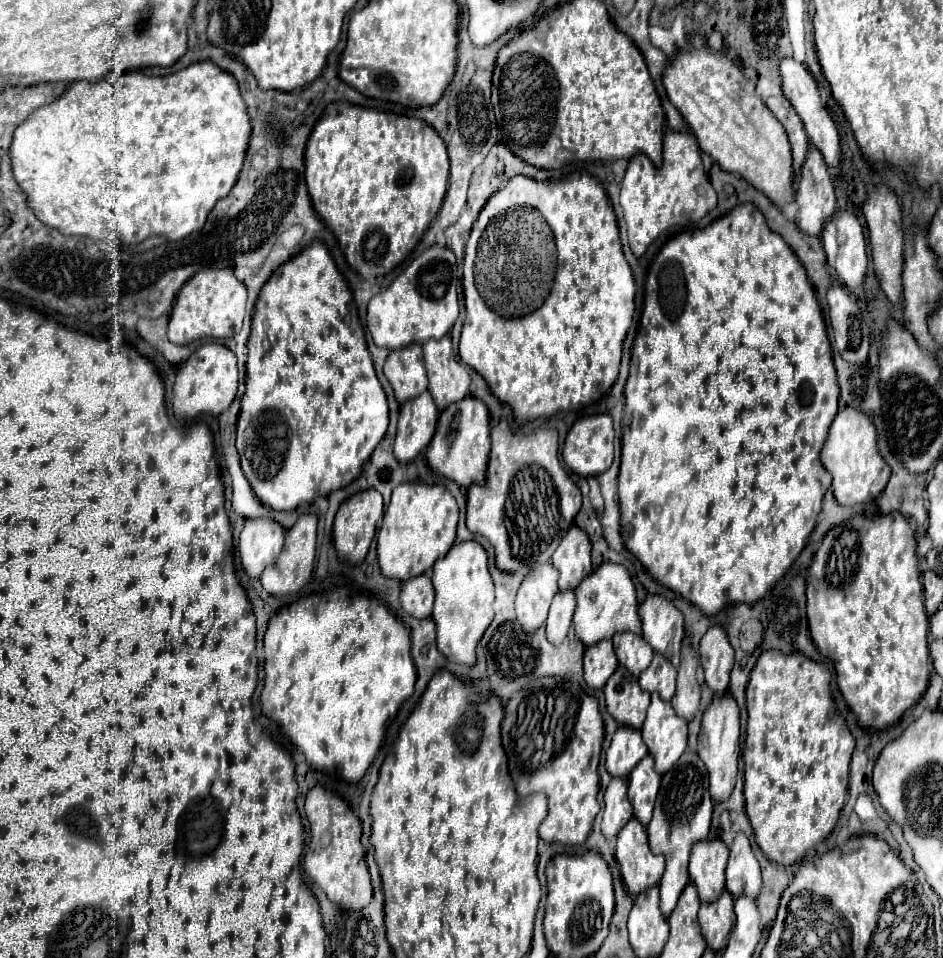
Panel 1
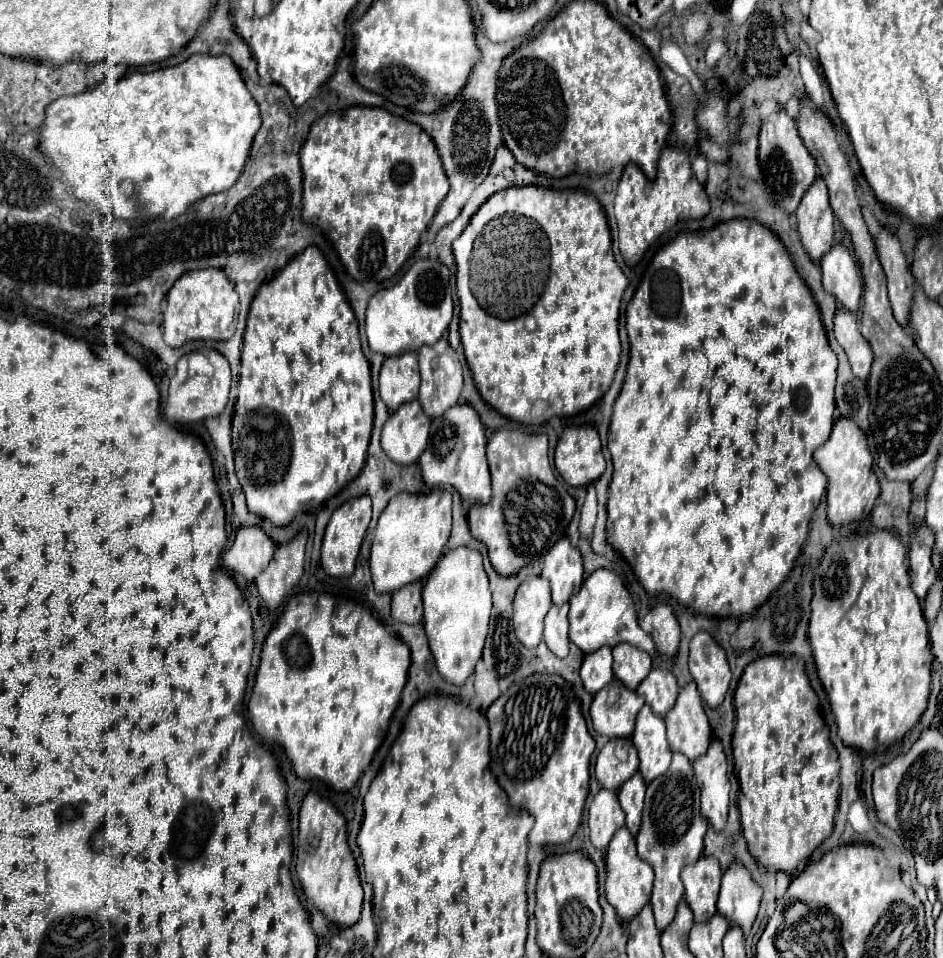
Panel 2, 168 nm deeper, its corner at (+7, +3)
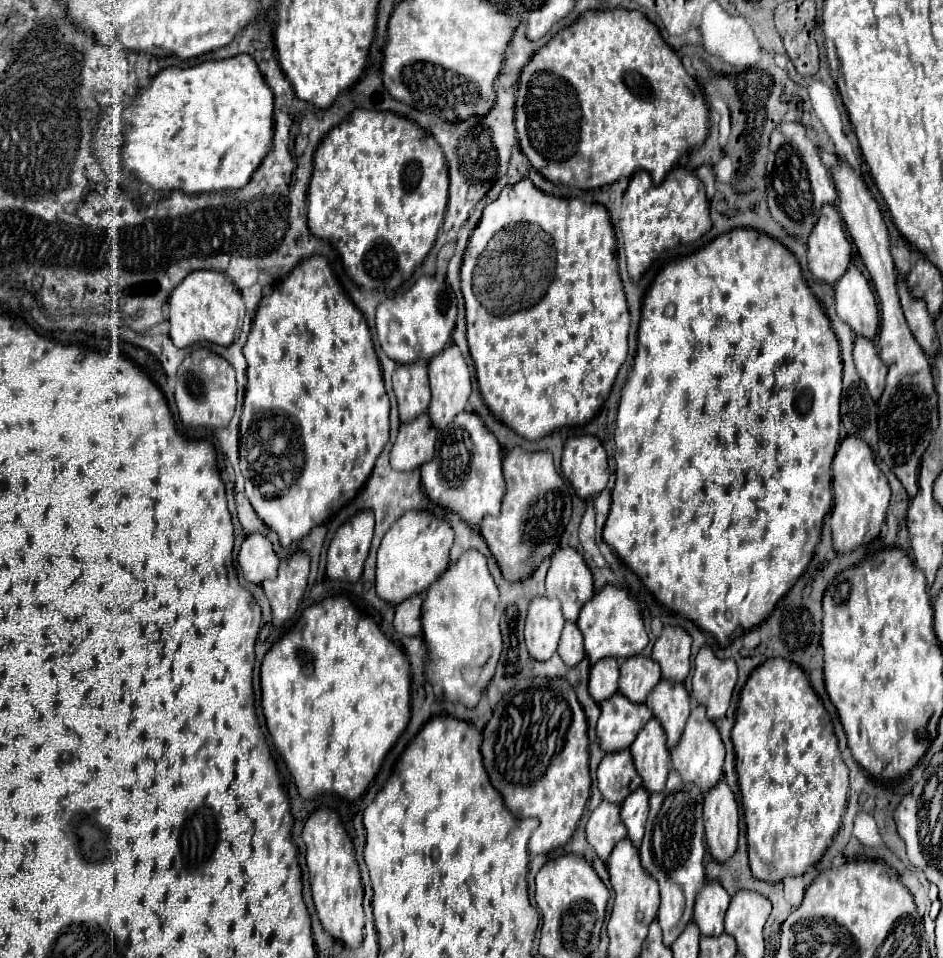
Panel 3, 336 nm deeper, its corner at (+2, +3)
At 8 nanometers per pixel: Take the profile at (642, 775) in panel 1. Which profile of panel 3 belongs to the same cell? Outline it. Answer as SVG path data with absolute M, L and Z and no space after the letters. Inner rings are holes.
M638 787L622 801L622 821L628 829L628 837L636 847L644 837L644 825L648 817L648 797L650 793L644 787Z

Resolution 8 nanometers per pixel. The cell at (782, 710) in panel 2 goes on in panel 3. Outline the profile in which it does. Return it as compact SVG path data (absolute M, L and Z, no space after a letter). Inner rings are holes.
M778 657L754 669L740 693L732 743L748 827L746 839L752 875L770 883L786 875L804 875L810 865L820 861L842 823L848 799L848 767L842 761L830 717L798 665Z

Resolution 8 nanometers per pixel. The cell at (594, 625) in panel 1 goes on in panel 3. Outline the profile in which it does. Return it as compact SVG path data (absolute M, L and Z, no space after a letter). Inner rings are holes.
M604 585L602 589L598 589L594 597L580 609L576 623L584 635L586 655L592 663L604 657L626 659L632 655L640 655L648 645L648 633L644 627L640 605L622 587L616 585Z

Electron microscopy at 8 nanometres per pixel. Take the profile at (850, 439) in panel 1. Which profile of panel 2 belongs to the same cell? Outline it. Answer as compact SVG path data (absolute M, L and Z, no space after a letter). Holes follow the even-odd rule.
M839 419L833 425L833 433L825 445L815 451L815 461L827 475L827 517L833 527L845 527L849 523L867 519L879 497L877 475L873 473L873 457L867 447L865 433L851 419Z

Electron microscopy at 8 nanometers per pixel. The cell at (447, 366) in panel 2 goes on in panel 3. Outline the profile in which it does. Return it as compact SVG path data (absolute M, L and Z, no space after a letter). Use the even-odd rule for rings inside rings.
M450 343L442 353L434 355L428 361L428 375L430 375L430 389L432 389L432 401L430 401L430 407L428 407L428 415L434 423L434 427L442 429L460 411L464 411L468 395L470 395L470 373L468 373L464 357L460 355L460 349L454 343Z

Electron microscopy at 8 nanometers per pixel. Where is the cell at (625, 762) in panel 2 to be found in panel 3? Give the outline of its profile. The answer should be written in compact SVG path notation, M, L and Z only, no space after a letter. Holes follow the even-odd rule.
M628 749L622 753L606 753L596 775L602 797L612 803L622 803L634 789L642 785Z

